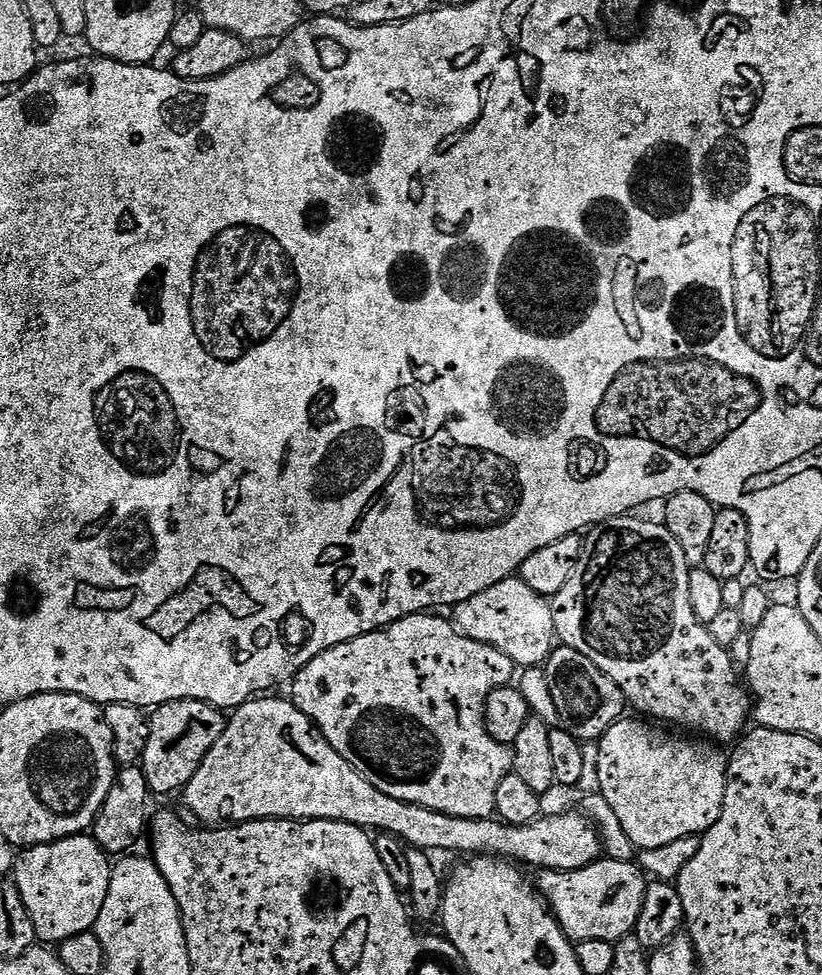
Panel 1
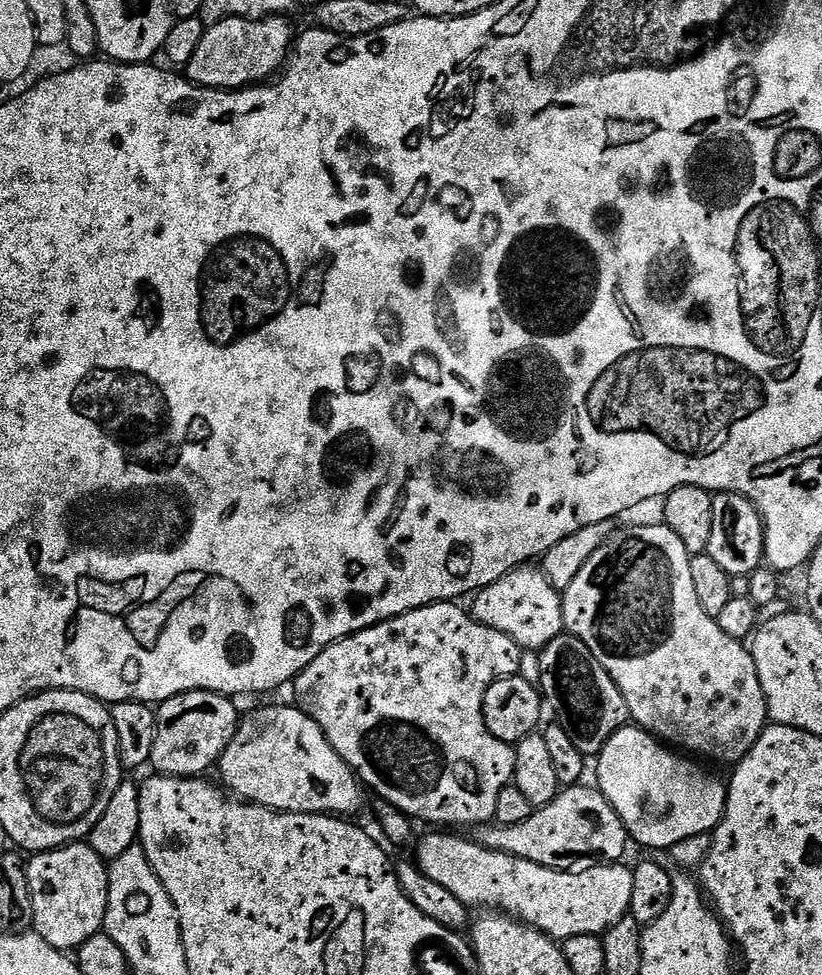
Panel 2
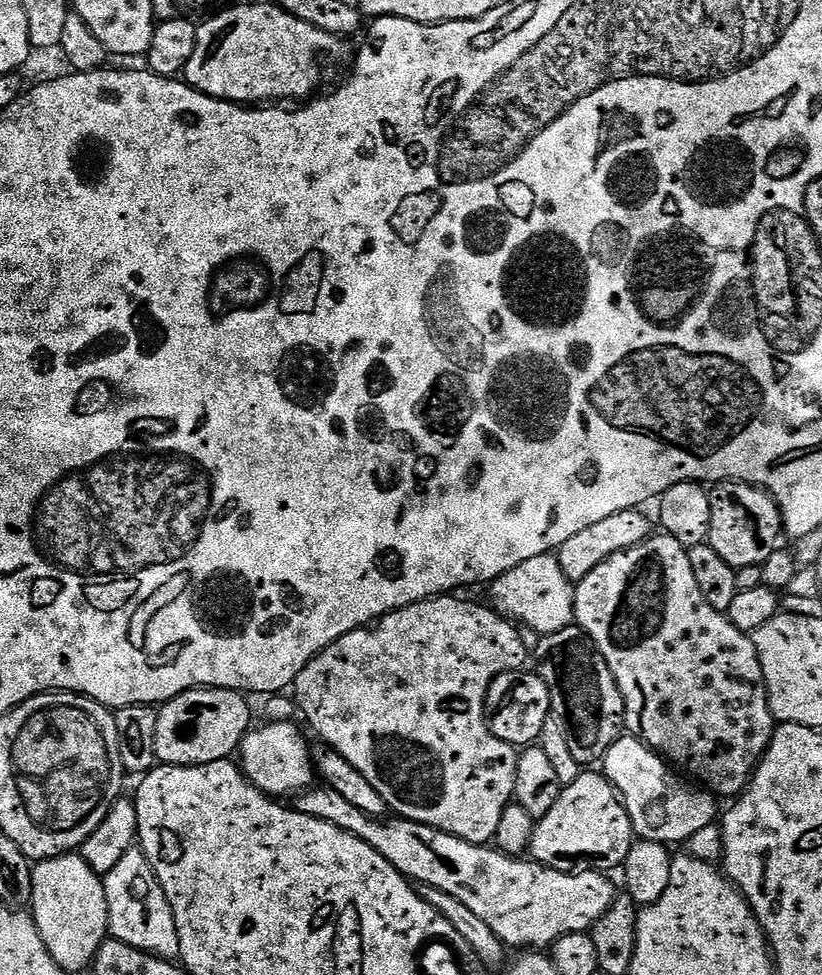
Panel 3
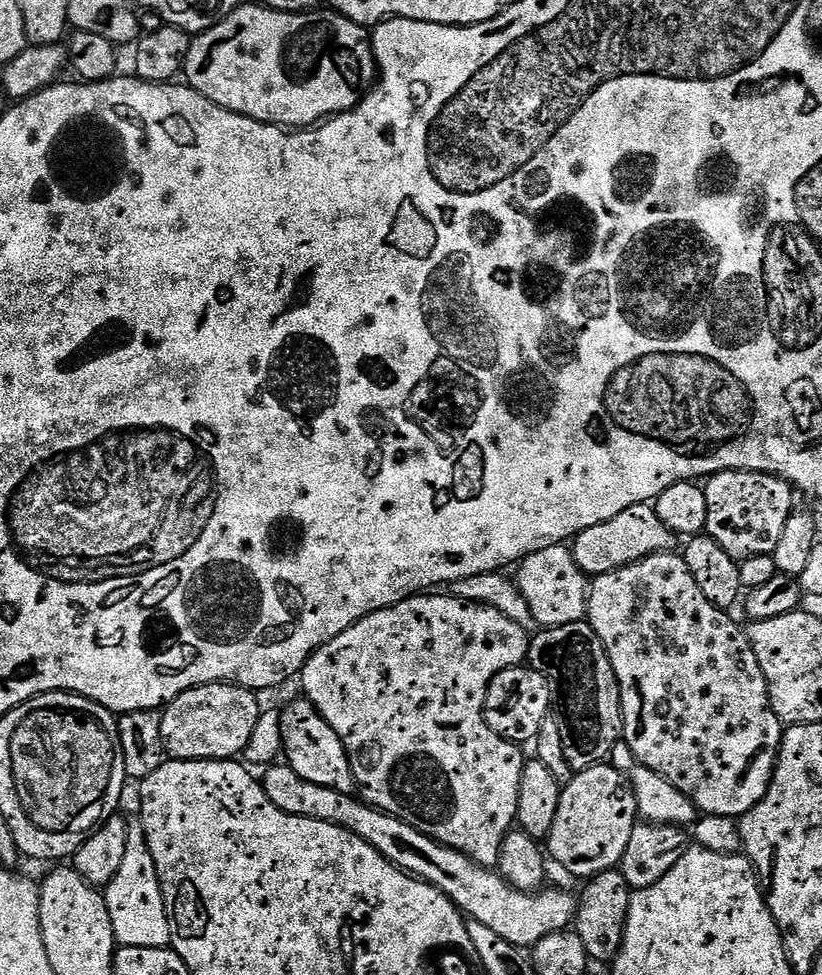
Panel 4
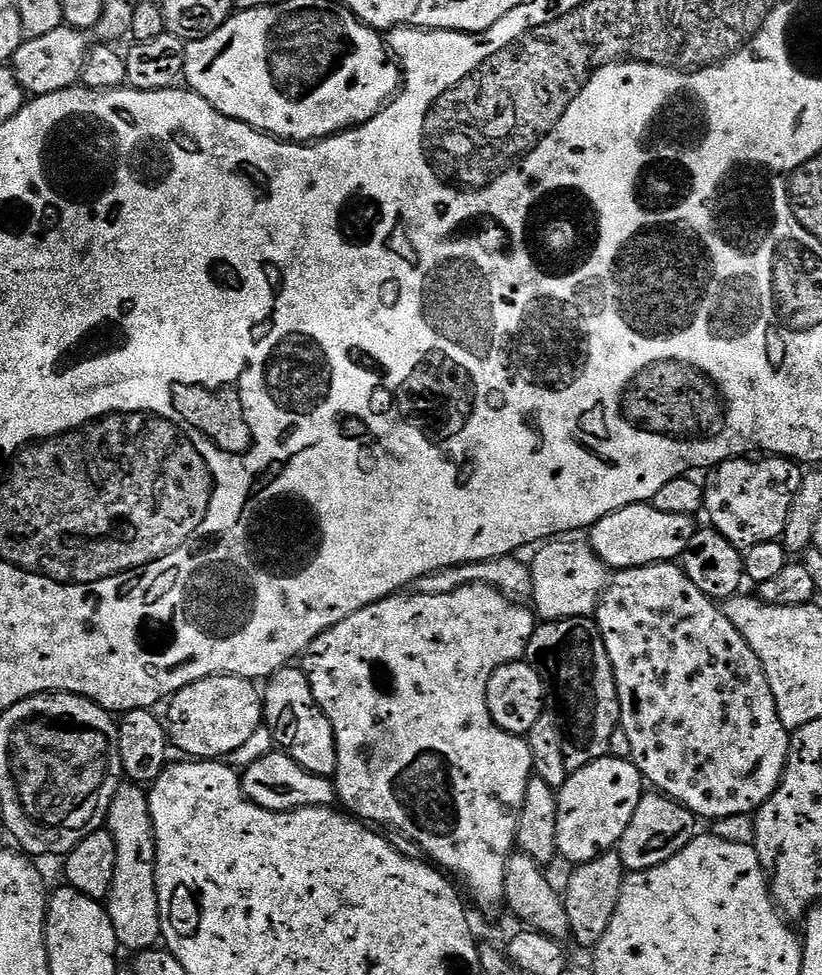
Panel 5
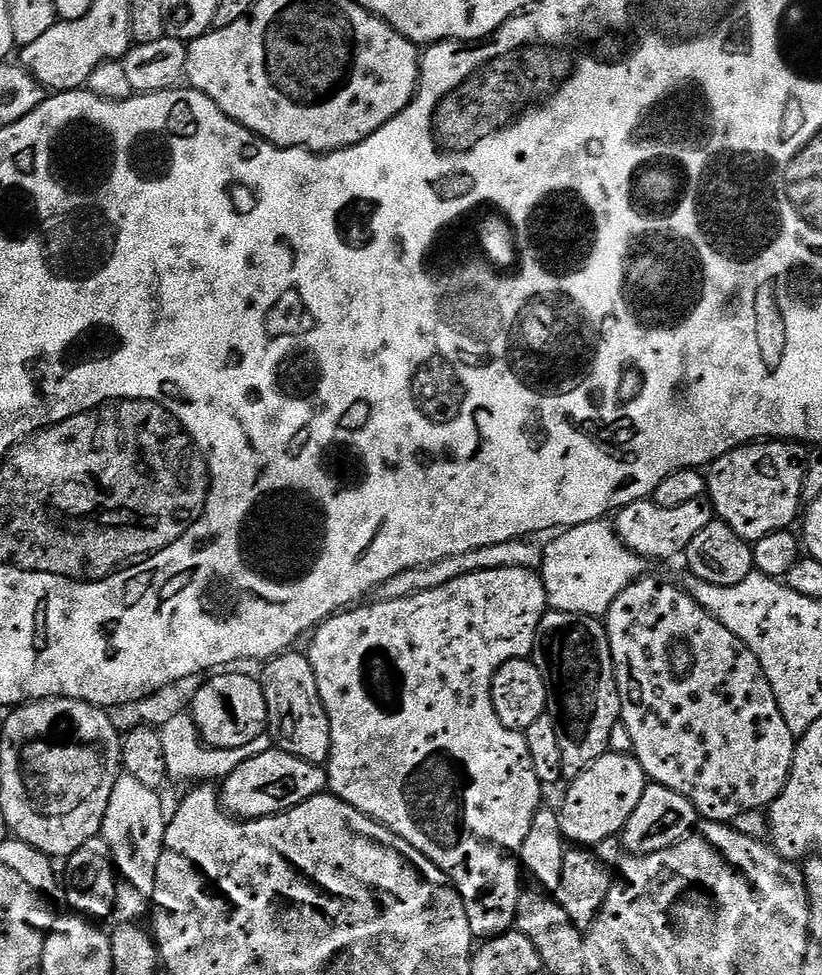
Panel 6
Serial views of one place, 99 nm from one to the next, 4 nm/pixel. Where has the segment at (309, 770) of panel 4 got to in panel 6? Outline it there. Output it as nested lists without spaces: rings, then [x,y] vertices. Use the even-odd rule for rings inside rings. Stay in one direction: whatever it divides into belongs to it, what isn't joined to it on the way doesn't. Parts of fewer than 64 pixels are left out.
[[[289,650],[273,656],[263,665],[262,683],[266,694],[266,710],[268,711],[267,735],[271,736],[273,745],[286,754],[294,754],[311,764],[327,765],[330,754],[330,722],[326,710],[318,694],[318,682],[314,678],[314,670],[310,666],[307,655],[303,651]]]

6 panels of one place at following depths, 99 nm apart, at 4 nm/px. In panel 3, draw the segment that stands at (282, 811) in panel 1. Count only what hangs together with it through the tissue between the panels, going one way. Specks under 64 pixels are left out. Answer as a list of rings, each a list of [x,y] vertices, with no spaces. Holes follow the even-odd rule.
[[[292,722],[261,723],[253,727],[238,749],[238,763],[259,792],[265,792],[273,798],[285,798],[291,792],[303,793],[311,789],[314,784],[314,752],[304,741],[304,736]],[[240,756],[240,757],[239,757]],[[584,770],[574,782],[563,785],[558,802],[554,802],[550,814],[536,821],[532,835],[531,859],[559,872],[603,872],[611,873],[611,868],[619,869],[626,854],[630,854],[634,843],[632,823],[616,788],[599,771]],[[313,780],[313,781],[312,781]]]

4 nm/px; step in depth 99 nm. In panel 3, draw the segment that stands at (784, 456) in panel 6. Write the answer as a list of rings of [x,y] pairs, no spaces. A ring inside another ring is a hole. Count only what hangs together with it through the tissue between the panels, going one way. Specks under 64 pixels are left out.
[[[726,480],[711,489],[710,534],[706,542],[718,550],[718,554],[729,566],[739,569],[765,564],[781,543],[780,536],[782,537],[780,508],[766,489],[741,480]]]

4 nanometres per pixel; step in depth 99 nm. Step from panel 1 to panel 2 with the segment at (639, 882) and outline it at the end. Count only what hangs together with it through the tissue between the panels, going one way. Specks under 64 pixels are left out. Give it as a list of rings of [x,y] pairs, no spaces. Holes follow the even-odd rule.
[[[432,830],[429,836],[424,836],[415,841],[416,856],[414,863],[417,868],[430,878],[430,882],[438,882],[438,886],[446,886],[454,898],[458,898],[476,910],[492,910],[512,917],[513,920],[521,920],[523,924],[530,924],[539,932],[545,932],[557,942],[563,942],[590,934],[603,937],[604,933],[614,926],[623,916],[629,915],[628,907],[630,898],[634,894],[632,882],[632,868],[623,863],[599,864],[590,870],[581,872],[559,872],[546,866],[538,866],[538,862],[530,862],[526,858],[511,856],[505,852],[499,852],[493,848],[485,848],[483,844],[476,843],[475,839],[463,840],[460,836],[447,836],[447,831]]]

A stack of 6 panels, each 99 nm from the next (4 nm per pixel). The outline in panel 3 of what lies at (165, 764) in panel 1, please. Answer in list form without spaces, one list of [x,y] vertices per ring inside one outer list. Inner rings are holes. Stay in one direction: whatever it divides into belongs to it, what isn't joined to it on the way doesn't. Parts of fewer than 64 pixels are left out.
[[[193,688],[191,692],[184,692],[169,700],[156,714],[158,718],[157,761],[160,764],[198,766],[229,759],[239,749],[254,724],[252,712],[244,700],[247,699],[241,693],[231,692],[225,688]]]

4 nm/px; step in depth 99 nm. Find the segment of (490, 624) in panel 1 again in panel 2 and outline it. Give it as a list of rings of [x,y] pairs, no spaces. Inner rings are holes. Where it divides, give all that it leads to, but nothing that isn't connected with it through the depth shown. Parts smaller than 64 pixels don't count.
[[[521,566],[510,570],[502,578],[498,578],[498,582],[480,589],[471,597],[470,614],[475,620],[482,622],[482,626],[490,626],[490,630],[502,630],[502,634],[514,638],[514,642],[518,642],[521,649],[536,648],[535,650],[542,650],[565,631],[562,594],[557,588],[550,586],[550,582],[539,567],[532,567],[536,566]]]

